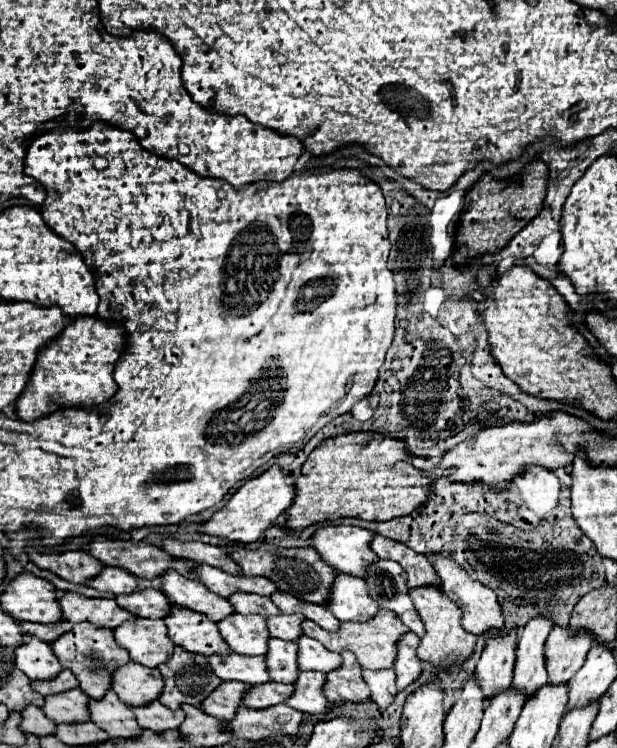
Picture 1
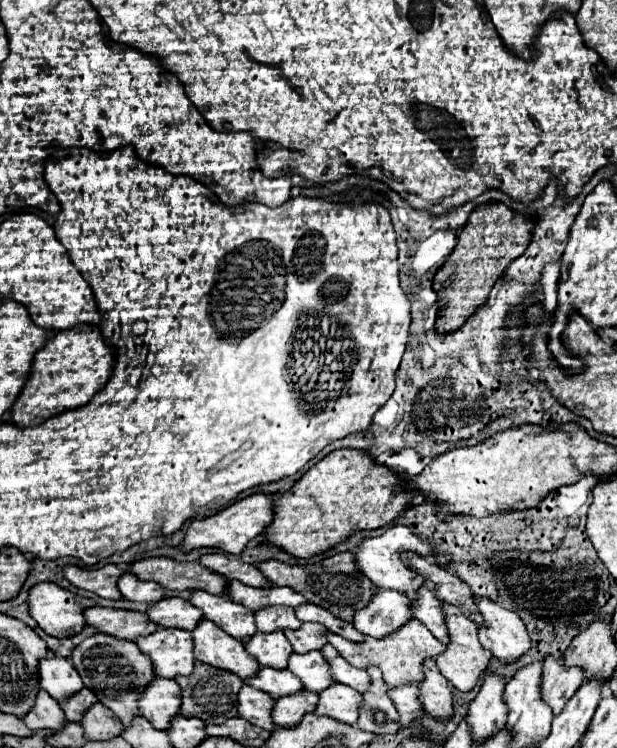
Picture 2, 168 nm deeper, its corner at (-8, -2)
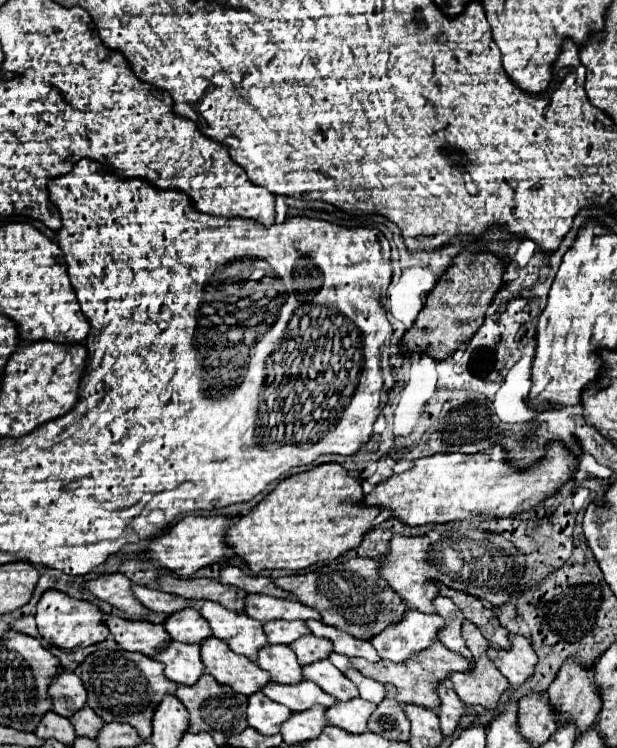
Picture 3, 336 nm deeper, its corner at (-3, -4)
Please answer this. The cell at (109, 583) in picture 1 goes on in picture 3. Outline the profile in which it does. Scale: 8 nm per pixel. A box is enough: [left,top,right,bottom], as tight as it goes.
[131,584,187,614]

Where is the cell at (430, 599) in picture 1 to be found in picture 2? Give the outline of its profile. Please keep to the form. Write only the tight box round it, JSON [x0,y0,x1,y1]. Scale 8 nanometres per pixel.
[436,604,492,692]

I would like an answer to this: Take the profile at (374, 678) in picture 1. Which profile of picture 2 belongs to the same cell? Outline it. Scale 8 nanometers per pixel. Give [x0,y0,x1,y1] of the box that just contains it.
[388,684,424,728]

